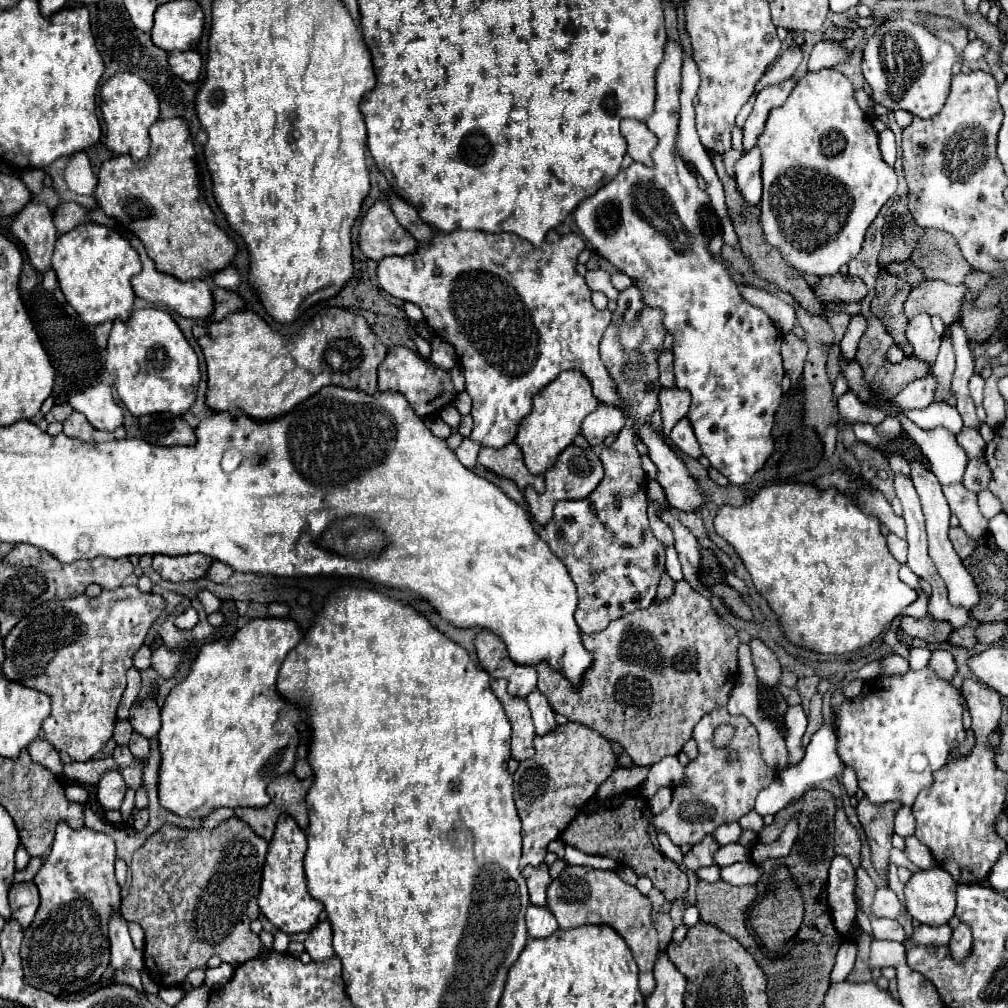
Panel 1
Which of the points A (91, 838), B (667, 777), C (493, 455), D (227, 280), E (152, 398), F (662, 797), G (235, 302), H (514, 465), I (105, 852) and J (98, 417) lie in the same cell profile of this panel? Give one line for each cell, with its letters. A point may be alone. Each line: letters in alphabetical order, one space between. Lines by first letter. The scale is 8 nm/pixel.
A I
B
C H
D
E
F
G
J

